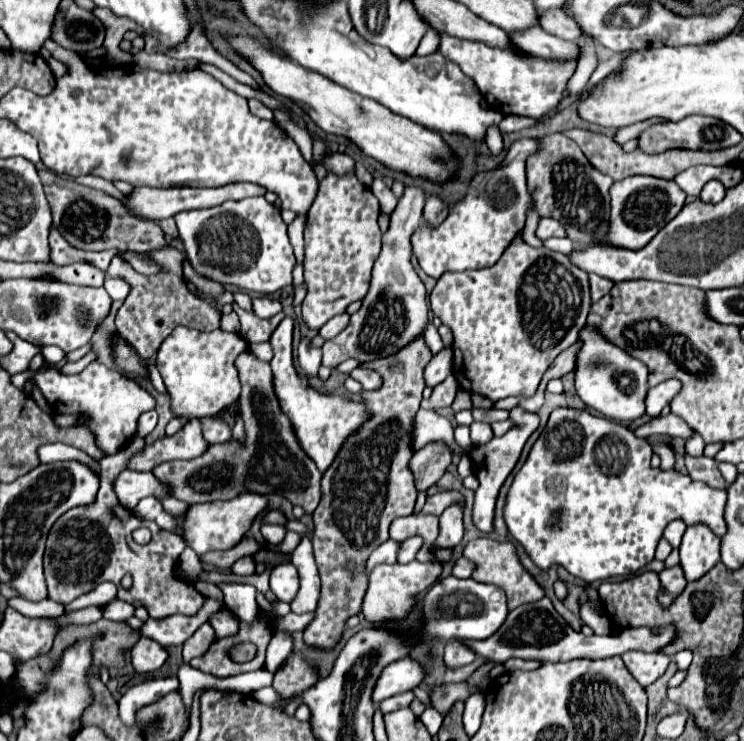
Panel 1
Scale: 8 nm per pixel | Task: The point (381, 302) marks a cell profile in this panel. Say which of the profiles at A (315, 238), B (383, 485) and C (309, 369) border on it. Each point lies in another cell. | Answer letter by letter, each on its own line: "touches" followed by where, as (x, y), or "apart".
A: touches (372, 266)
B: touches (396, 351)
C: touches (321, 355)

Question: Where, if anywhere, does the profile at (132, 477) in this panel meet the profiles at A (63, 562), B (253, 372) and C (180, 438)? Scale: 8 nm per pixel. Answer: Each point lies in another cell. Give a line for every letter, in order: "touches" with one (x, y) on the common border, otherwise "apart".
A: touches (117, 495)
B: touches (163, 481)
C: touches (138, 470)

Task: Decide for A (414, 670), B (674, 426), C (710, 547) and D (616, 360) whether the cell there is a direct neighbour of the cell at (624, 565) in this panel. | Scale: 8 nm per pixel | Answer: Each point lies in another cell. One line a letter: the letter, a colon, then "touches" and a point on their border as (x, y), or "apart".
A: apart
B: touches (639, 436)
C: touches (706, 526)
D: touches (615, 420)

